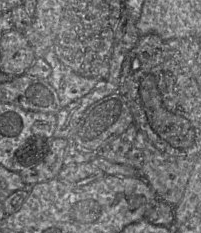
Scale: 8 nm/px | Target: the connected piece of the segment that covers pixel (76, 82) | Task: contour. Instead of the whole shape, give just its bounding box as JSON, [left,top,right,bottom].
[42,48,105,107]

